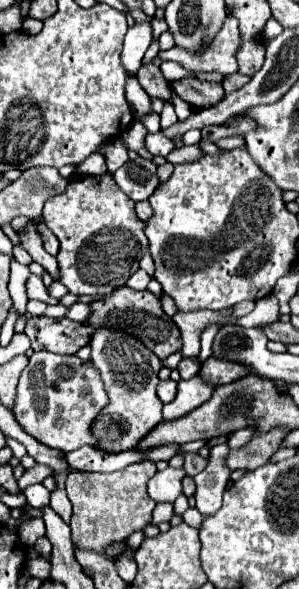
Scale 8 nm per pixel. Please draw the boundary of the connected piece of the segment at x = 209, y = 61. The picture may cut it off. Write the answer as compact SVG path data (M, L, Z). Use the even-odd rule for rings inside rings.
M227 16L221 32L213 40L211 48L199 54L189 54L187 50L181 48L171 48L167 52L159 52L162 61L179 62L183 68L191 72L221 72L225 76L237 72L237 62L235 62L235 52L239 48L239 30L237 30L237 20Z

